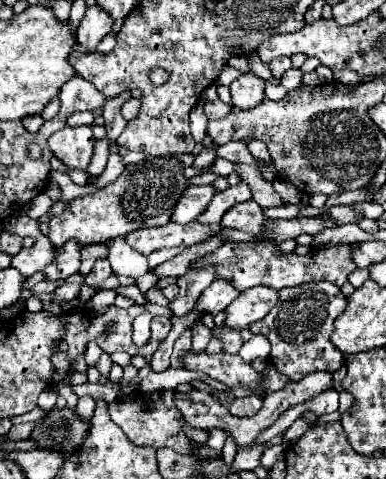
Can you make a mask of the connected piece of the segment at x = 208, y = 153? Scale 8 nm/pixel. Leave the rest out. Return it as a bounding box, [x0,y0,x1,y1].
[193,143,217,169]

